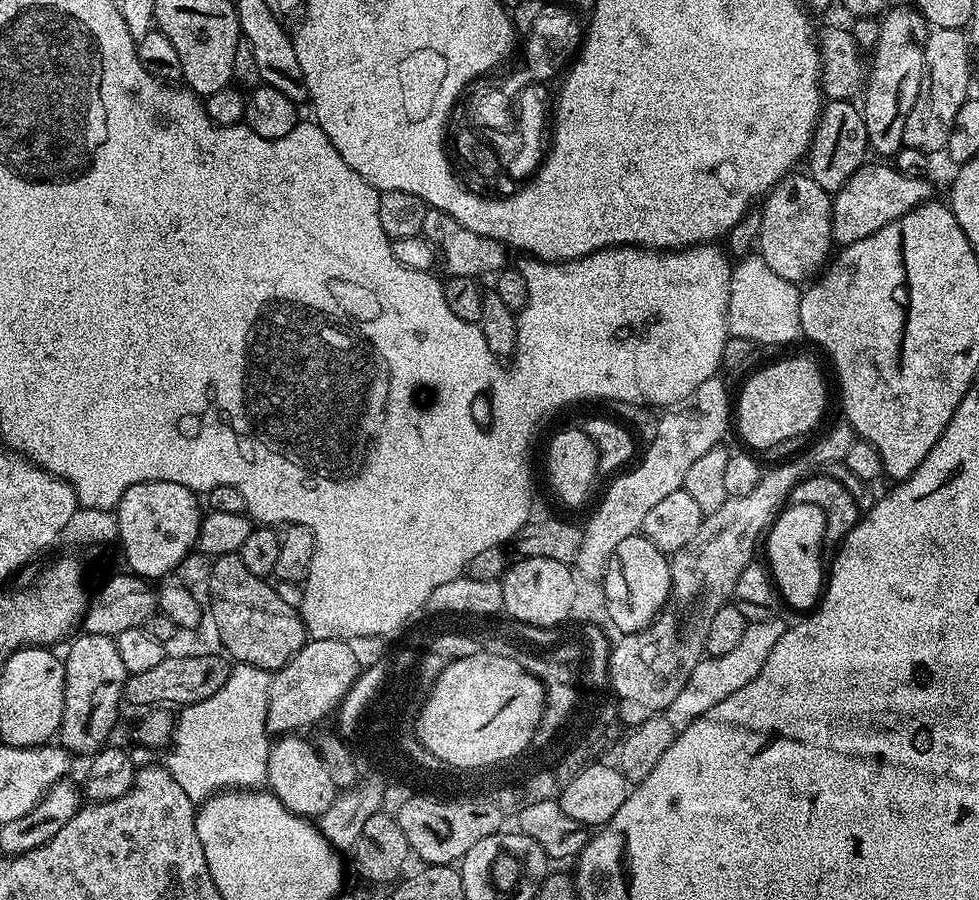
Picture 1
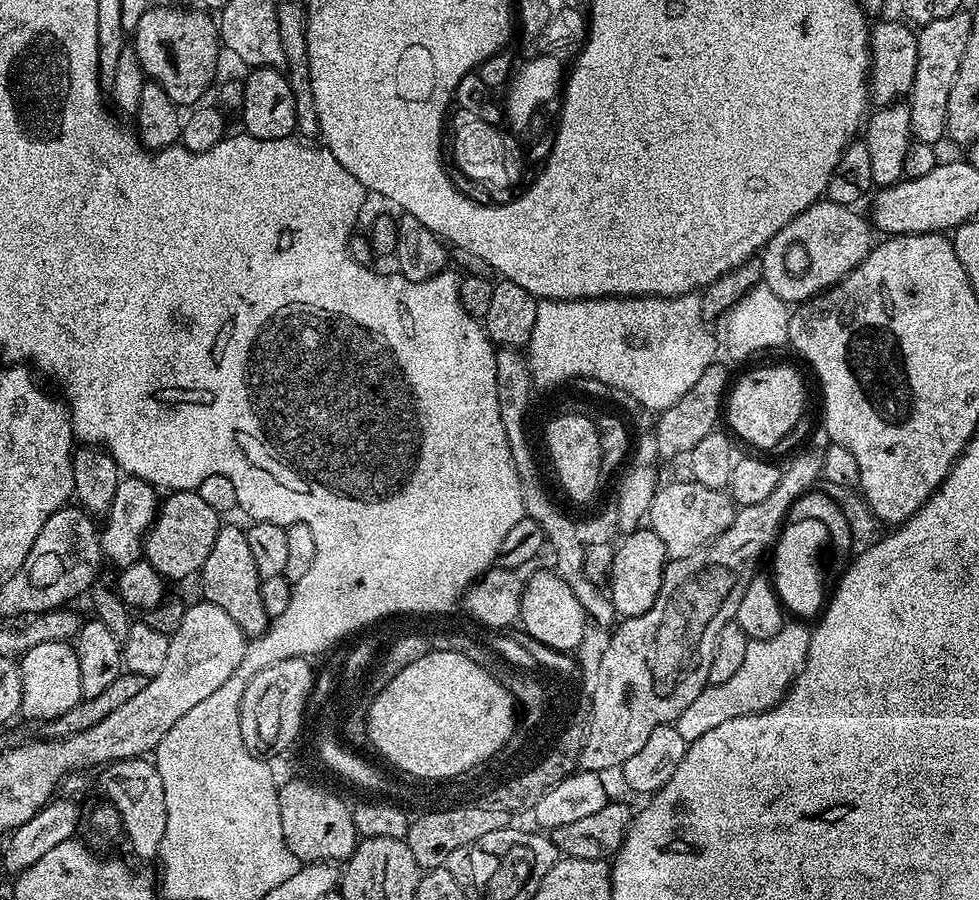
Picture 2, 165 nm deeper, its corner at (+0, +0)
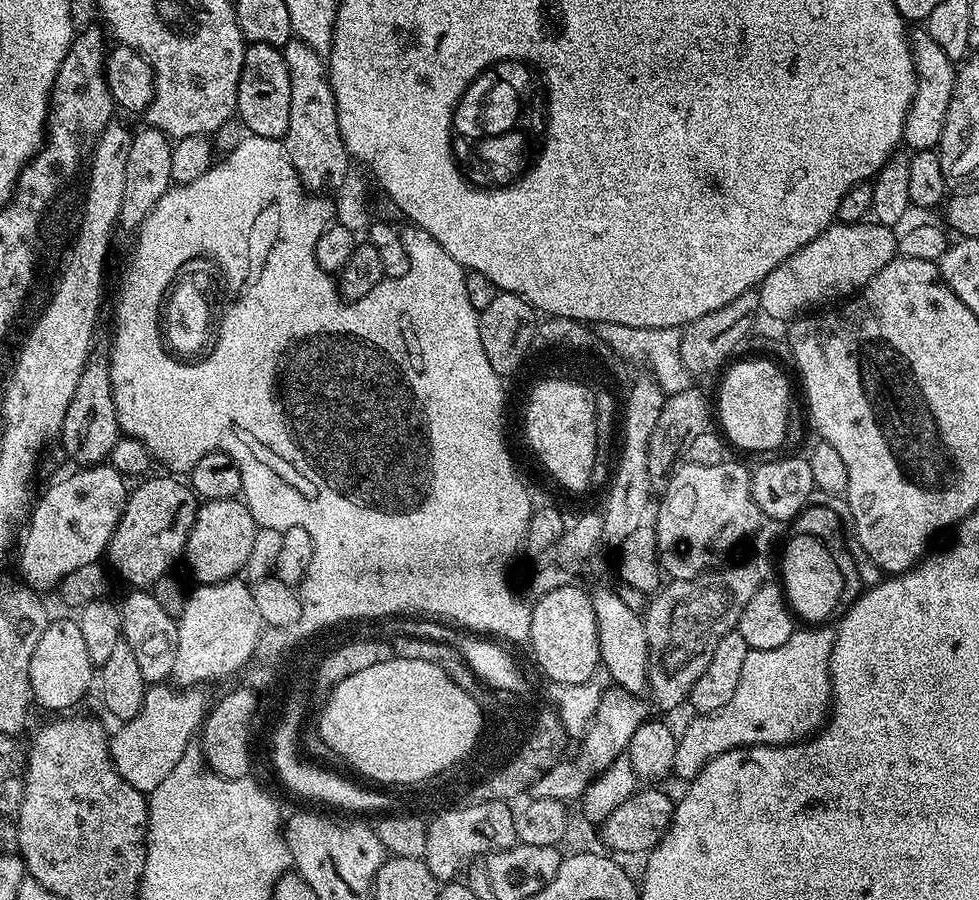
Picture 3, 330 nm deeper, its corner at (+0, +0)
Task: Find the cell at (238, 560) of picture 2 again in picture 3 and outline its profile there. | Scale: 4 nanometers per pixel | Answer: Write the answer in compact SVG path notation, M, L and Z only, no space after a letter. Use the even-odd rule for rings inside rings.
M243 499L235 500L210 500L201 503L196 510L194 526L188 535L188 541L184 547L183 559L188 560L188 568L192 571L192 576L196 579L197 585L218 584L223 580L230 580L239 577L245 571L248 559L250 558L250 549L254 542L254 534L258 525L250 514L248 505Z

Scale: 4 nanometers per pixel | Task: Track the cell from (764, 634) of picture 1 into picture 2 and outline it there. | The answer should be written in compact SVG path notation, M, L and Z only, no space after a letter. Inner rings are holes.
M788 622L782 630L778 630L778 634L774 634L774 638L749 640L742 667L727 682L709 684L705 688L702 697L703 730L714 730L714 726L722 726L722 722L730 722L730 718L765 712L784 699L784 695L788 693L808 660L812 628L804 624L807 623Z

